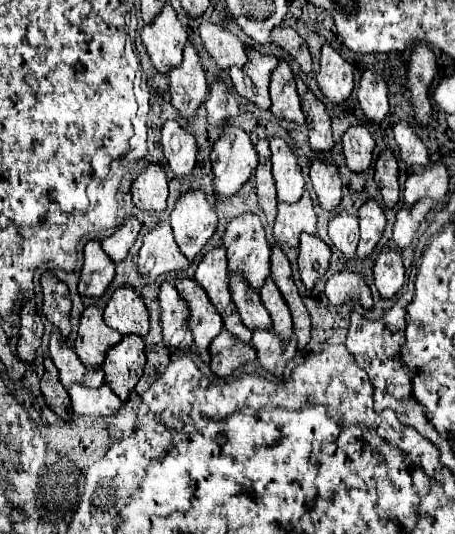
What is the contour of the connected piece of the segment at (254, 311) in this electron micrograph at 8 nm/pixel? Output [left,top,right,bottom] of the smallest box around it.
[229,277,271,331]

